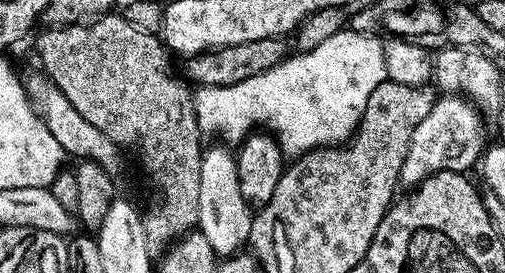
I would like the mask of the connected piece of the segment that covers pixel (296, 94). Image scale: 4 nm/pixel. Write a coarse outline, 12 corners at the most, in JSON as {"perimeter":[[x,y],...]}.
{"perimeter":[[344,30],[236,85],[196,87],[200,129],[287,158],[346,144],[387,79]]}

